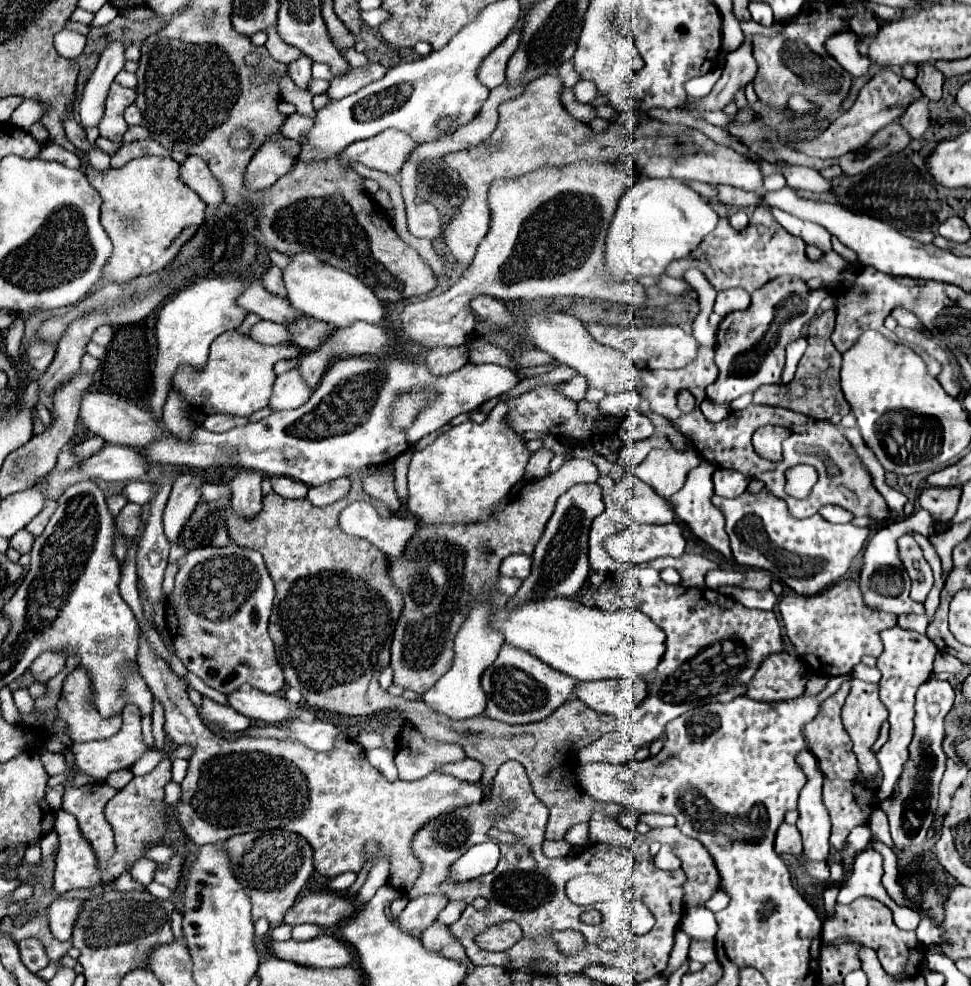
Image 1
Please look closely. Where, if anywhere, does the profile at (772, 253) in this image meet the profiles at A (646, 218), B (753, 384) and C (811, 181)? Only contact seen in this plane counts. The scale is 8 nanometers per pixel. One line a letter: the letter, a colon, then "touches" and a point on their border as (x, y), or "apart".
A: touches (696, 247)
B: touches (780, 275)
C: apart

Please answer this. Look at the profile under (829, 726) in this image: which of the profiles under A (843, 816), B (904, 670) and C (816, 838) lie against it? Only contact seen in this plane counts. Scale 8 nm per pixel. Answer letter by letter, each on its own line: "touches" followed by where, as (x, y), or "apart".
A: touches (839, 778)
B: apart
C: touches (817, 761)

